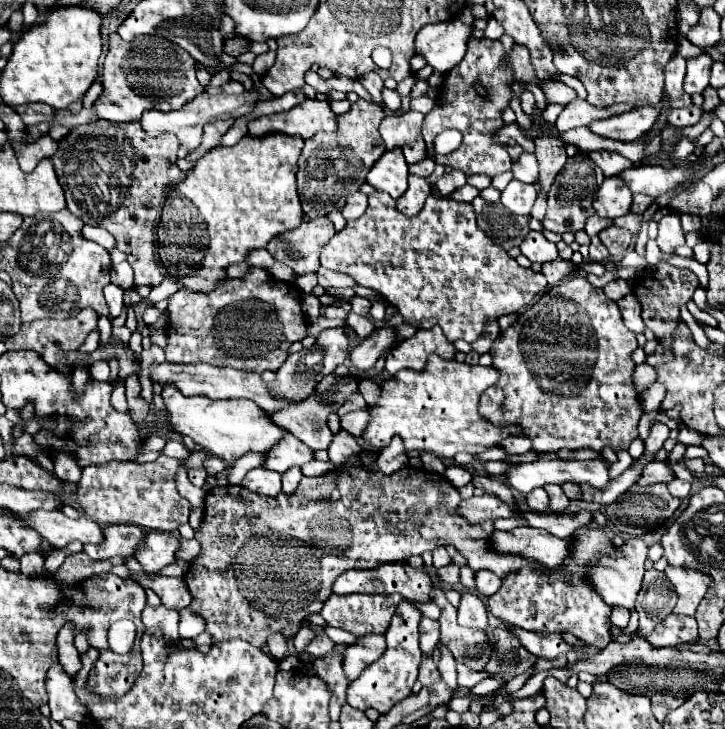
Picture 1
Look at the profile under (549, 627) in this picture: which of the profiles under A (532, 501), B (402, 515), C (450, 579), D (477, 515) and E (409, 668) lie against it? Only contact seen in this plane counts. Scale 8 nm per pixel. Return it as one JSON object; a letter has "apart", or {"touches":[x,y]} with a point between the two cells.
{"A":"apart","B":{"touches":[514,572]},"C":"apart","D":"apart","E":"apart"}

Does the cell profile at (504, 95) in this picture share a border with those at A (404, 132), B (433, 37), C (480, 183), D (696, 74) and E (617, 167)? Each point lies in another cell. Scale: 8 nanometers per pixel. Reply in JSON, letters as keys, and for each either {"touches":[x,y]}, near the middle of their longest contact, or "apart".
{"A":{"touches":[422,136]},"B":{"touches":[462,58]},"C":{"touches":[479,173]},"D":"apart","E":"apart"}

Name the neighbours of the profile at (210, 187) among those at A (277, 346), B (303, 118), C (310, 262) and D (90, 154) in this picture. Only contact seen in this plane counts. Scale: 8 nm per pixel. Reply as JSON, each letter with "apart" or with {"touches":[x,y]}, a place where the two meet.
{"A":{"touches":[203,290]},"B":{"touches":[276,132]},"C":{"touches":[283,231]},"D":{"touches":[158,222]}}

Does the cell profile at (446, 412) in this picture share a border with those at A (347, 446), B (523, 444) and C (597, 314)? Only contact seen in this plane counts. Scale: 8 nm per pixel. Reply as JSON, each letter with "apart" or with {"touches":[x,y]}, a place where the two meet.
{"A":{"touches":[364,444]},"B":{"touches":[508,436]},"C":{"touches":[487,419]}}

